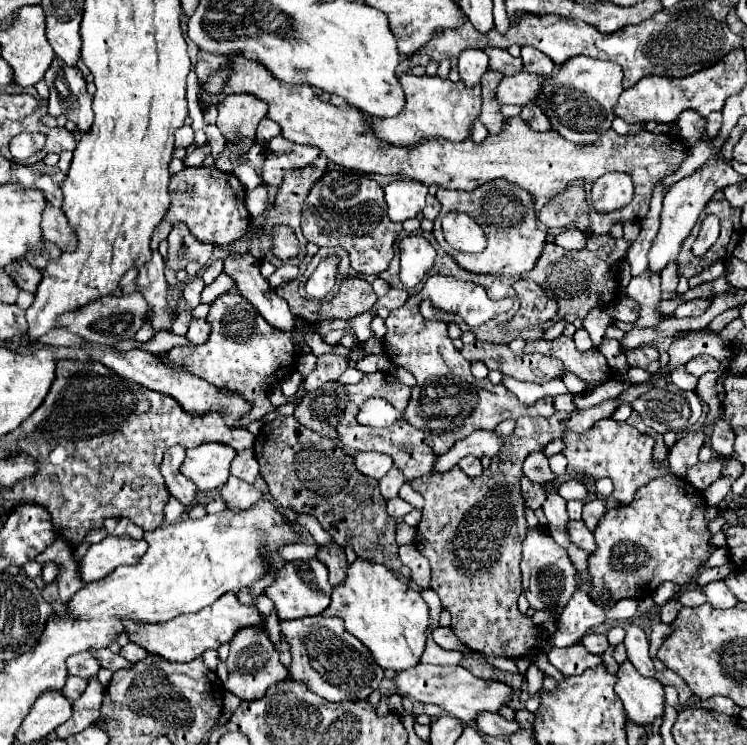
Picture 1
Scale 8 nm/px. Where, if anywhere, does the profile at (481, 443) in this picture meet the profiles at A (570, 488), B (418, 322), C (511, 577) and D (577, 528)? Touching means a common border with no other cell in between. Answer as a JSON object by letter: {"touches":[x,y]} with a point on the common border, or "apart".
{"A":"apart","B":{"touches":[464,438]},"C":{"touches":[444,472]},"D":"apart"}

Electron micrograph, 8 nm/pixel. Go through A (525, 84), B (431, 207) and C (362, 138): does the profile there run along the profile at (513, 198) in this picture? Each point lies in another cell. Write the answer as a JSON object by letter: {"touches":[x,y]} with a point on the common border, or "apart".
{"A":"apart","B":{"touches":[439,204]},"C":{"touches":[493,181]}}

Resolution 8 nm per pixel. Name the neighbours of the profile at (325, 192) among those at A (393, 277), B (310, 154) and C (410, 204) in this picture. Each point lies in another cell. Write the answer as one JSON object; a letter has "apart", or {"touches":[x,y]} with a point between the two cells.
{"A":{"touches":[391,259]},"B":"apart","C":{"touches":[386,209]}}

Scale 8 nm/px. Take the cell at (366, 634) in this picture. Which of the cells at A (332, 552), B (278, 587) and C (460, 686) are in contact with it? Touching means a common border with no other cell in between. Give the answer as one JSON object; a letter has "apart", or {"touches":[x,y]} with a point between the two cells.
{"A":{"touches":[344,576]},"B":{"touches":[330,599]},"C":{"touches":[408,669]}}

